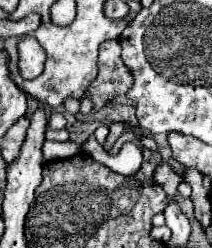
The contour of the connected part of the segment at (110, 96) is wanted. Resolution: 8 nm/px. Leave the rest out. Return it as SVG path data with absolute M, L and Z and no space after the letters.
M103 42L99 48L99 74L87 90L87 96L93 102L93 110L101 110L119 94L125 94L127 88L131 88L131 84L133 76L129 68L121 62L119 42Z

